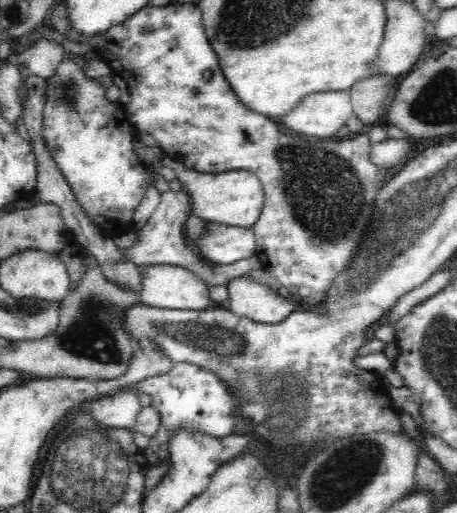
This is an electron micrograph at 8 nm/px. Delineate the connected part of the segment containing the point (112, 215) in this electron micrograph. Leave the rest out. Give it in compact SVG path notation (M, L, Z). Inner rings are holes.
M66 53L56 73L46 79L45 107L43 109L43 139L51 157L71 186L75 200L80 208L92 219L100 231L110 237L132 229L135 210L150 182L147 166L143 164L133 151L133 141L137 138L137 130L128 124L125 106L115 101L107 101L103 77L89 79L86 76L85 56L79 57Z

